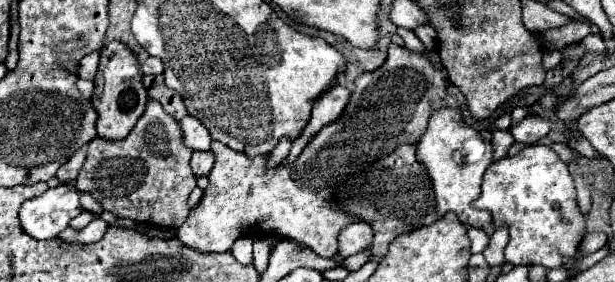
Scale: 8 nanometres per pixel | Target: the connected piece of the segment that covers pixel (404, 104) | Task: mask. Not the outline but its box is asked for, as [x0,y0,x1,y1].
[177,45,455,257]

